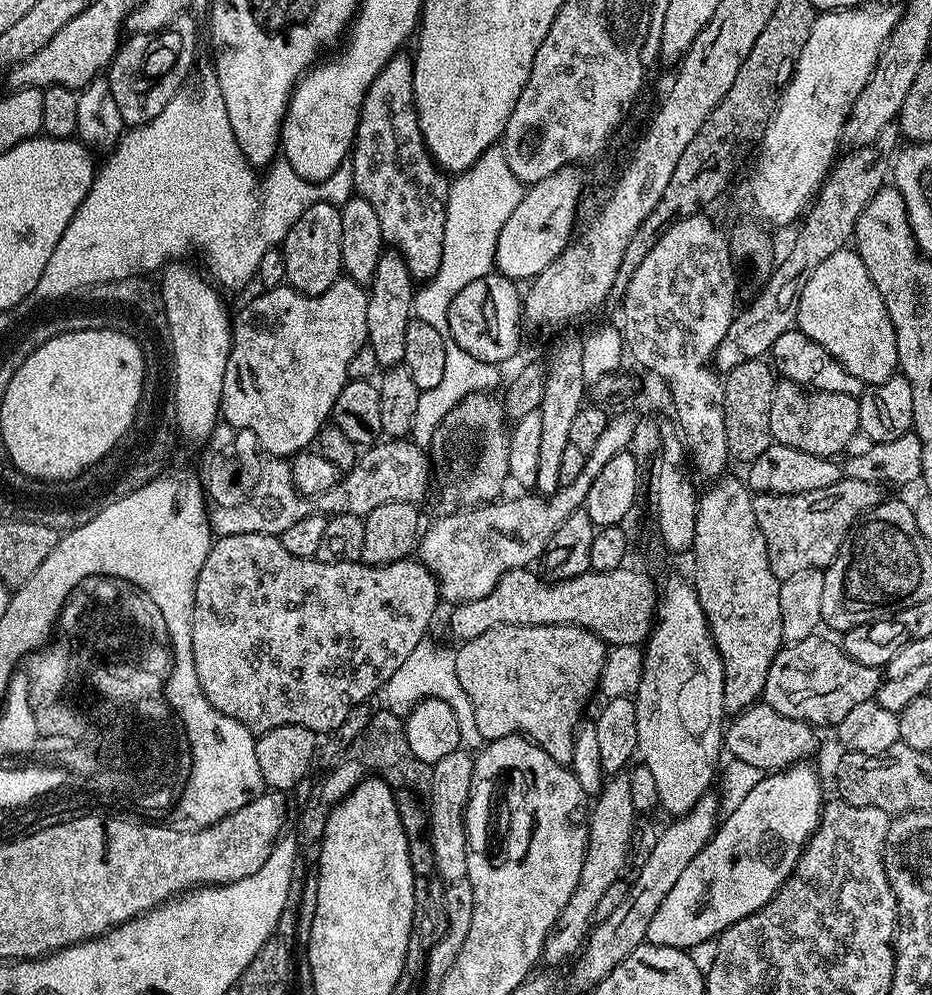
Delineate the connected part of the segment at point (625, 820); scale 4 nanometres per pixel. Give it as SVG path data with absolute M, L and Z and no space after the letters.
M613 775L591 805L588 818L588 845L582 862L582 874L578 878L578 886L574 886L574 894L570 894L570 902L566 902L562 914L546 938L542 953L545 965L560 964L568 959L571 961L583 949L584 941L593 927L593 916L602 894L615 880L625 875L624 867L629 867L632 832L637 823L638 813L630 798L630 786L623 775Z

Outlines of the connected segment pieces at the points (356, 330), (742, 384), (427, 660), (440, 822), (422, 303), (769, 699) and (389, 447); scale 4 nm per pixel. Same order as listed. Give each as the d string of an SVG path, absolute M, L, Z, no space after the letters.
M341 278L336 280L334 286L330 286L330 290L326 290L321 296L305 296L304 293L297 292L291 286L270 288L261 291L259 294L261 296L254 297L237 316L235 313L234 319L231 321L232 349L226 358L226 374L222 378L220 415L227 427L237 430L241 428L250 430L250 434L254 434L254 438L258 438L261 448L270 453L271 456L291 458L296 453L305 451L315 441L316 435L320 433L321 428L329 423L334 410L334 402L338 402L338 394L342 394L342 390L348 385L350 361L354 359L354 354L358 354L358 350L362 350L362 346L368 343L368 335L366 334L368 293L365 285L356 284L347 278Z
M750 359L742 362L724 378L724 402L726 422L726 440L729 457L751 463L759 454L764 454L774 442L769 432L770 402L773 401L776 374L771 363L765 359Z
M425 638L420 645L390 674L390 678L384 683L382 697L384 696L386 708L394 715L407 717L409 710L418 702L438 698L454 710L454 718L458 718L458 730L460 731L460 742L465 749L479 750L484 747L485 740L478 731L478 722L474 719L474 702L462 690L462 682L456 673L456 657L444 648L431 644L431 639Z
M457 750L446 754L432 765L433 785L426 797L427 831L426 837L433 850L435 875L441 881L451 882L467 877L468 839L464 825L464 811L468 805L468 795L472 785L473 757L467 751Z
M493 146L474 162L465 172L459 173L460 216L449 214L446 218L446 234L442 238L442 266L438 274L421 283L412 298L412 311L415 319L434 326L442 333L448 331L448 311L450 302L458 298L465 286L470 286L478 278L489 275L496 263L496 247L502 228L510 219L510 214L520 208L520 200L526 188L510 170L504 157L504 149Z
M813 633L809 638L804 638L802 642L783 645L779 654L774 658L770 666L770 674L767 676L764 687L764 702L778 714L783 714L788 718L796 718L805 721L818 730L829 727L835 730L840 725L840 720L846 716L856 705L871 700L875 697L877 690L883 683L881 669L864 666L860 662L854 662L844 652L843 647Z
M392 438L387 442L377 442L367 449L368 452L357 459L349 472L343 473L330 490L315 497L315 511L332 516L366 517L370 510L386 502L421 503L421 499L432 486L431 461L425 449L411 440Z

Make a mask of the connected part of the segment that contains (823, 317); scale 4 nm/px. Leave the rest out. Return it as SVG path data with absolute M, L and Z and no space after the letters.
M851 247L839 248L814 274L810 274L810 282L802 286L802 298L798 302L798 314L795 327L804 332L818 346L825 348L854 378L861 380L865 386L881 384L886 378L898 372L898 342L894 338L894 326L890 322L890 314L886 312L886 302L882 302L882 294L878 294L878 286L874 286L874 278L866 270L862 258Z

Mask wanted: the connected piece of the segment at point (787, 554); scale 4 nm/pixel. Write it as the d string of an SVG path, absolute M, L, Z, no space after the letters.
M841 478L834 486L826 486L822 490L810 490L806 494L790 494L776 496L773 492L762 492L752 497L754 518L758 518L758 526L762 530L762 538L766 538L766 554L770 562L770 571L777 580L788 580L790 574L798 574L801 570L821 570L831 564L833 558L840 553L842 542L848 538L853 524L870 508L881 503L881 485Z

